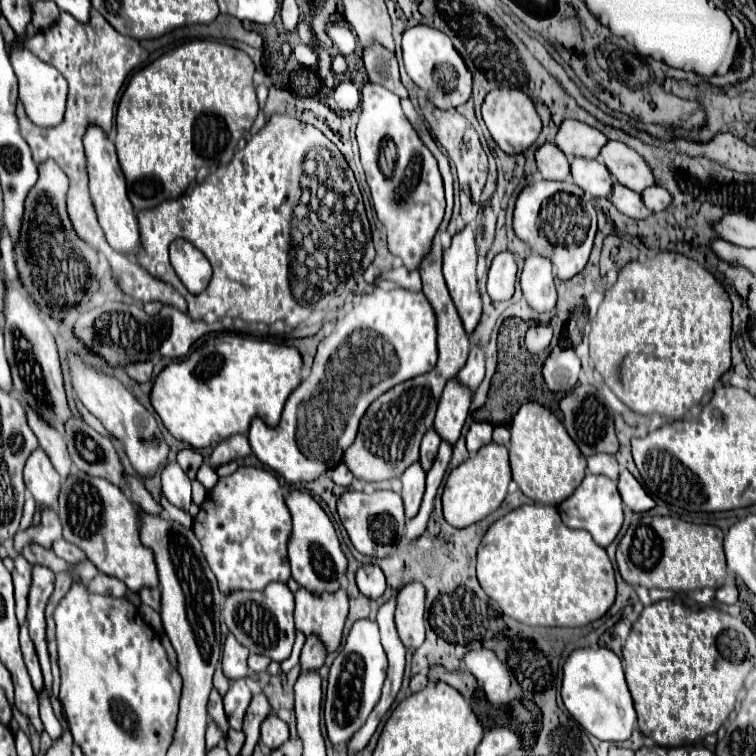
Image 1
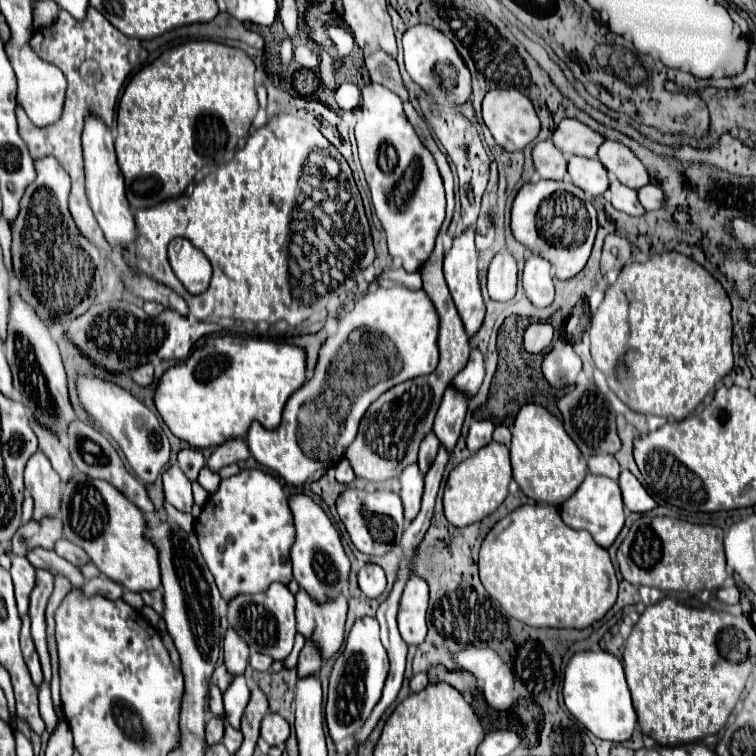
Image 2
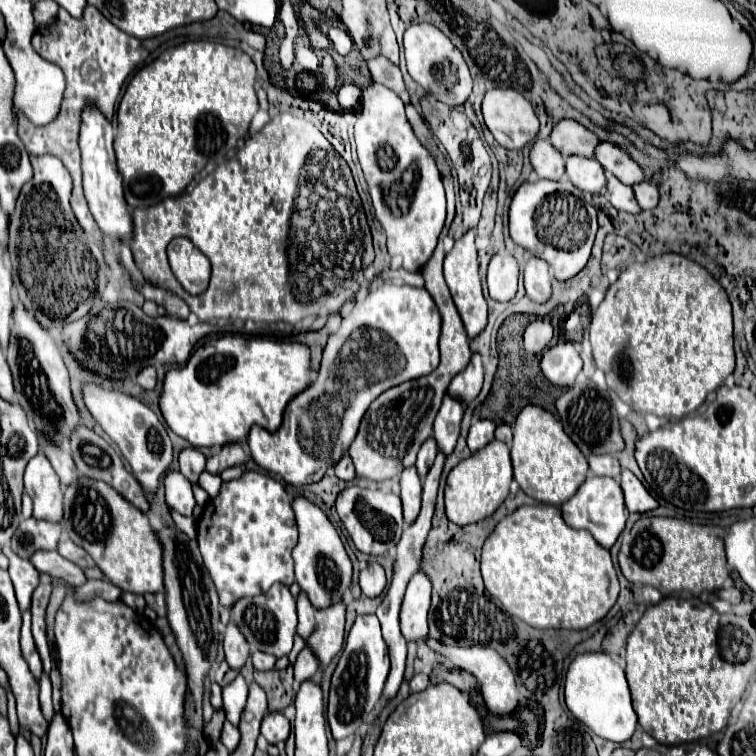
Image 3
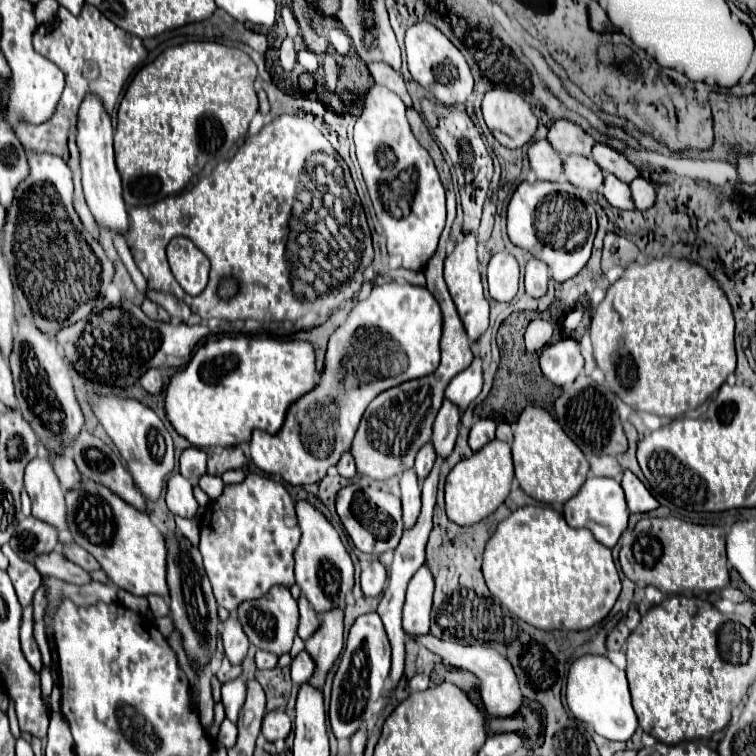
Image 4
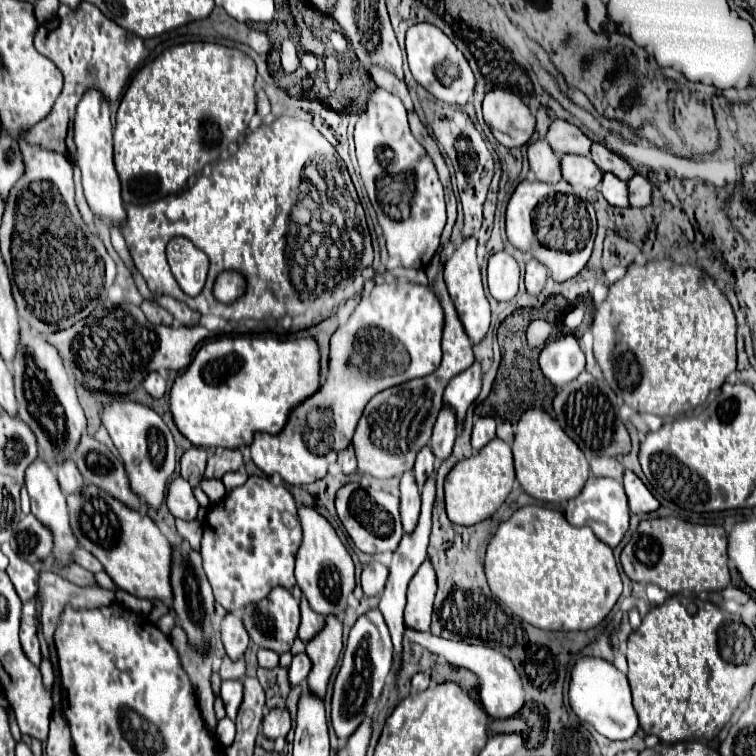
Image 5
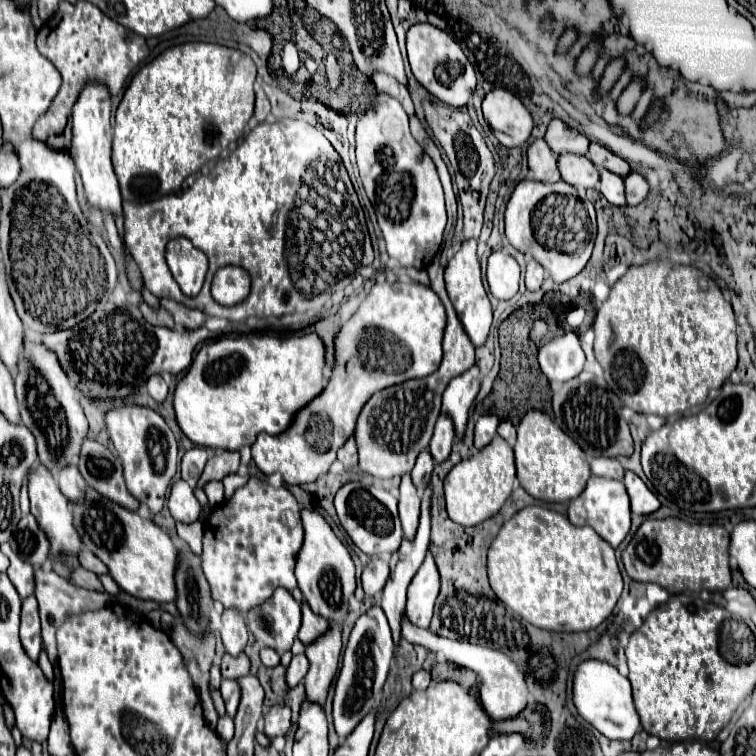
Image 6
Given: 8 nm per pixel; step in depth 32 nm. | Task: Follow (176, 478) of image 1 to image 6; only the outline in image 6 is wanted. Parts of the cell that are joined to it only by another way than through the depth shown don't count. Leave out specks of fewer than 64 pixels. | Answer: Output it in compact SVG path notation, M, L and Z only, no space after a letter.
M176 480L172 484L170 490L170 498L168 498L168 508L174 520L184 522L184 524L192 524L200 518L200 502L196 500L192 488L184 482L184 480Z

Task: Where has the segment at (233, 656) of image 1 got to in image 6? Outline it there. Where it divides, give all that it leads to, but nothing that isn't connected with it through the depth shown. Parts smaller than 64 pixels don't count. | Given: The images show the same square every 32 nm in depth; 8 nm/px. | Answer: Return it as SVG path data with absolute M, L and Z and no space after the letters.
M226 608L222 612L220 634L222 634L222 642L226 646L226 652L232 656L238 656L248 642L248 630L244 624L244 614L236 608Z

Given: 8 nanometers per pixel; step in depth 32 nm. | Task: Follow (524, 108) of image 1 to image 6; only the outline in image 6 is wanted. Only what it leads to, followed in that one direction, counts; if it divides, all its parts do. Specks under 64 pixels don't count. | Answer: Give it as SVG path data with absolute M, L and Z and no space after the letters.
M496 88L486 94L482 102L482 112L490 124L494 136L506 148L522 146L534 128L530 112L524 104L504 88Z

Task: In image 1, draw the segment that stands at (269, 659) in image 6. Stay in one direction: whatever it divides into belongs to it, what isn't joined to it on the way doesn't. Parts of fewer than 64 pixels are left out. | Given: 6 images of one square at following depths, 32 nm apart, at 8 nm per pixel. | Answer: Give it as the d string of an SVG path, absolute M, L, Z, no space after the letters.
M250 654L250 658L248 658L248 668L250 668L252 672L260 672L260 670L266 670L270 662L272 662L272 660L268 660L266 656L260 656L260 654Z

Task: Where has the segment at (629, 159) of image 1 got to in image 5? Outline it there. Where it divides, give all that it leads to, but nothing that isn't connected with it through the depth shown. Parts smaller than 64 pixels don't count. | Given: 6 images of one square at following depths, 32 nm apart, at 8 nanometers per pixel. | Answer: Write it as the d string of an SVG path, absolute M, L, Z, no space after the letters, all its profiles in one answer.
M594 142L594 144L592 144L590 158L594 160L594 164L596 164L600 170L612 172L612 174L616 174L620 180L628 180L628 178L632 178L632 174L634 174L632 166L630 166L624 158L620 158L618 154L614 154L612 150L608 150L608 148L606 148L604 144L600 144L600 142Z

